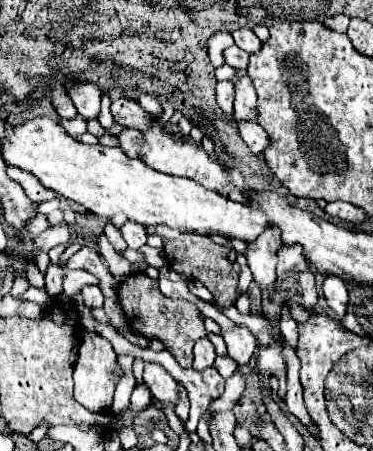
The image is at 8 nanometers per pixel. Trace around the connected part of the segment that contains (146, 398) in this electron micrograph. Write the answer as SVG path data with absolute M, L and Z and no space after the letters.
M141 384L141 386L137 386L137 388L133 390L129 408L120 413L124 420L124 427L132 427L133 420L139 415L140 411L146 409L149 404L153 404L153 402L151 402L151 396L153 396L153 394L151 394L151 390L149 390L145 384Z

